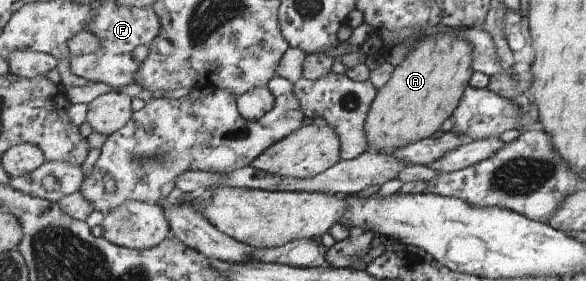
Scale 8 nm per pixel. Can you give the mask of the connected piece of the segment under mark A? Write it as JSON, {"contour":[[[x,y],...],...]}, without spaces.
{"contour":[[[457,32],[427,37],[415,43],[409,57],[394,68],[370,107],[365,123],[369,151],[392,154],[435,135],[445,119],[452,117],[470,86],[474,74],[471,53],[473,45]]]}

